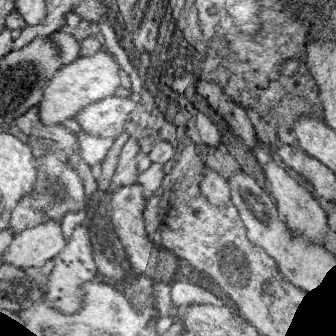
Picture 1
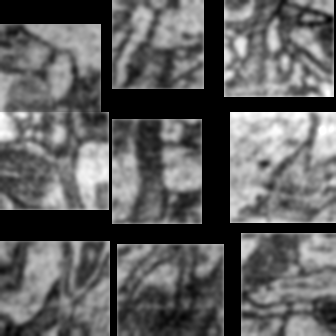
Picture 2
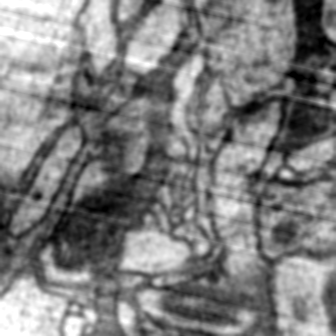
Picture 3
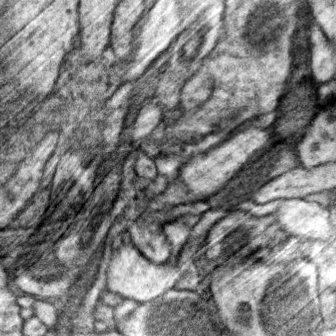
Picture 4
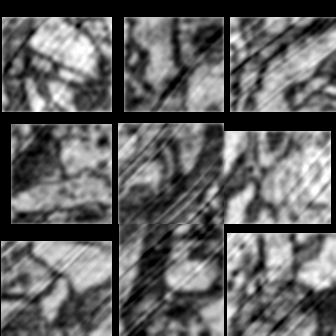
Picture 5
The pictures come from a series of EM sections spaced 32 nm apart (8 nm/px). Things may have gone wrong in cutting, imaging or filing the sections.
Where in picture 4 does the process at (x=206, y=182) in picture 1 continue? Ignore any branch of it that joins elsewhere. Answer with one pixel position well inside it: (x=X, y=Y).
(x=197, y=89)

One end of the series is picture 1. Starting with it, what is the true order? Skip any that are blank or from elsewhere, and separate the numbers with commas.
1, 4, 2, 5, 3

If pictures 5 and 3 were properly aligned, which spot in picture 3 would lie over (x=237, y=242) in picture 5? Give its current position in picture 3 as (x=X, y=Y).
(x=56, y=35)

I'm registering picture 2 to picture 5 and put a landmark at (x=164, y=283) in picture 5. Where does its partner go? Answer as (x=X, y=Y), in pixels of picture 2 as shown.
(x=163, y=186)

